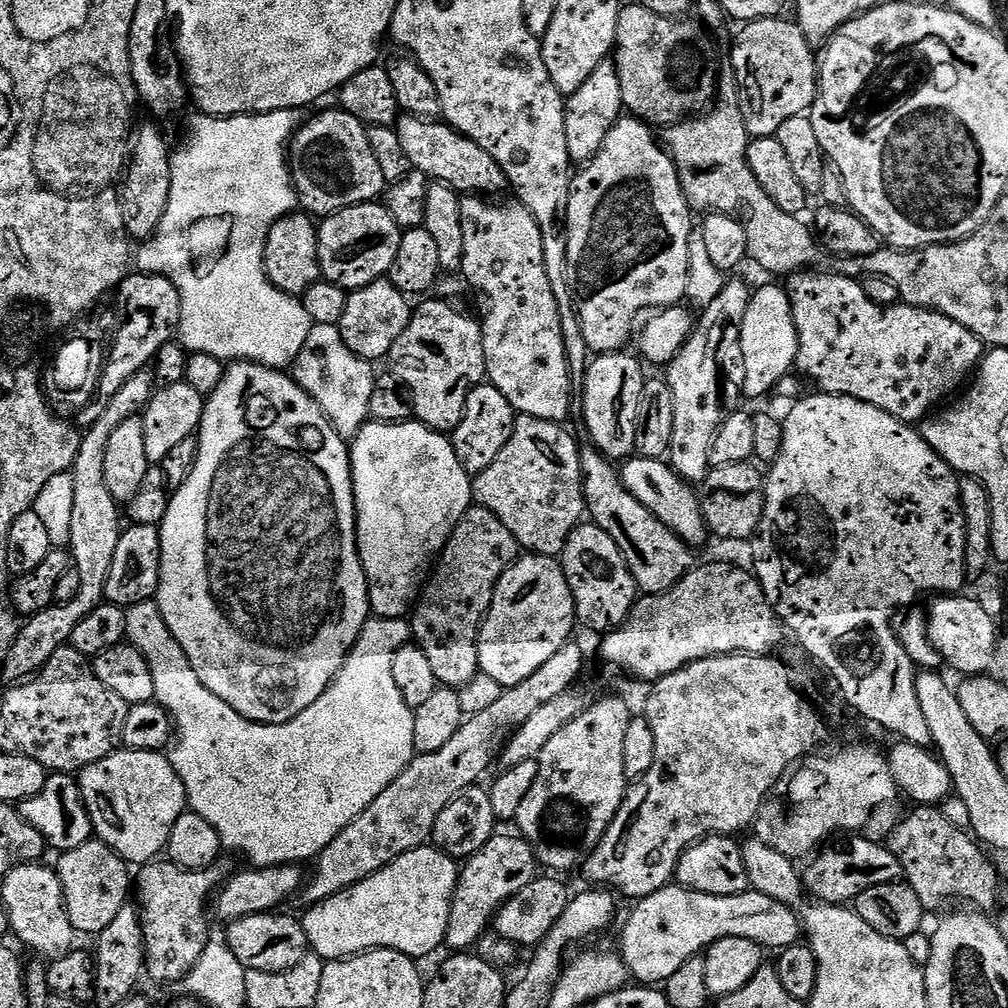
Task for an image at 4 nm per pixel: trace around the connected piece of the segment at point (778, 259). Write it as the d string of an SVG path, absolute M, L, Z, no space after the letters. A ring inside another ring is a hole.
M733 71L719 73L718 95L703 115L685 118L665 132L668 133L662 136L662 140L678 170L689 208L700 214L729 216L737 220L742 230L746 230L746 246L751 263L781 278L825 267L826 252L817 237L816 240L812 237L811 230L803 224L800 216L791 216L779 208L770 194L758 186L758 178L754 178L754 170L750 170L750 137L746 122L743 121L740 94Z

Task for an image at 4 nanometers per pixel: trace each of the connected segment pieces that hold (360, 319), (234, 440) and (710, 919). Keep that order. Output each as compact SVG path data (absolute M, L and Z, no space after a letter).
M391 279L375 280L370 282L370 286L348 292L346 314L342 314L338 327L346 346L350 346L354 354L369 362L383 361L394 342L402 338L402 330L406 330L406 326L412 321L413 311L413 301L402 290L398 290Z
M248 360L232 362L225 367L222 382L205 399L204 413L200 419L198 429L198 439L200 445L198 446L198 458L194 470L190 470L190 478L186 478L186 482L182 482L182 486L171 493L166 518L158 526L160 530L160 585L156 591L154 602L162 610L162 618L166 618L166 626L170 626L170 634L174 634L178 646L182 646L182 650L186 650L186 658L190 662L194 674L198 674L202 686L206 686L206 690L210 690L210 694L218 694L218 698L222 698L222 702L226 702L226 706L234 706L234 710L238 710L238 714L242 714L247 720L253 720L259 724L290 722L290 718L302 714L302 710L306 710L306 706L314 706L314 702L318 702L321 694L332 684L332 679L340 673L345 658L352 651L356 639L360 637L360 631L364 629L364 623L370 618L368 577L364 575L364 567L360 561L360 551L356 548L356 495L352 489L350 448L345 437L340 436L336 427L328 421L328 416L318 406L318 402L314 398L310 398L310 394L306 394L306 390L297 386L295 380L287 371L279 368L267 368L261 364L252 364Z
M669 886L650 894L635 905L624 924L624 933L620 936L619 955L624 957L631 979L644 986L660 986L675 974L682 962L701 955L714 942L722 938L746 938L765 950L783 950L799 945L802 940L800 917L791 908L774 898L766 898L761 892L746 891L738 894L702 894L689 888Z

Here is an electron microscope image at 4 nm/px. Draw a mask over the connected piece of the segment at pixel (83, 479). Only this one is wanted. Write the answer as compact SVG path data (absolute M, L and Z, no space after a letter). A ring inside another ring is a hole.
M148 370L134 373L121 386L118 394L106 401L102 414L93 424L87 425L80 437L80 449L70 469L74 482L74 502L66 512L66 548L78 570L78 578L82 578L82 586L74 602L53 603L51 608L36 612L21 623L14 646L10 648L10 654L2 666L5 685L12 686L35 676L46 662L50 662L50 658L54 658L54 650L65 647L71 641L74 626L78 626L78 622L82 622L90 610L105 603L104 591L110 578L110 562L114 562L114 550L118 550L122 531L121 505L110 498L110 490L106 487L106 446L117 426L122 426L126 418L143 413L148 407L154 391L154 376L151 371L144 371Z

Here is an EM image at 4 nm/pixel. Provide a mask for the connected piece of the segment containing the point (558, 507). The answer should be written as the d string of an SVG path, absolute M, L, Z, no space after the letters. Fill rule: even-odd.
M517 415L516 425L510 434L510 442L506 442L506 446L502 446L502 454L498 454L498 458L494 458L494 462L490 462L490 466L486 466L486 470L482 470L472 476L473 501L479 507L490 510L490 514L494 514L498 518L498 522L502 522L502 526L506 526L506 530L510 530L510 534L514 534L514 538L519 542L521 549L528 554L550 556L553 558L559 557L563 553L570 534L581 524L586 516L584 506L584 471L580 465L582 448L581 445L576 445L575 438L564 427L563 423L555 420L543 420L542 418L534 418L533 416Z

